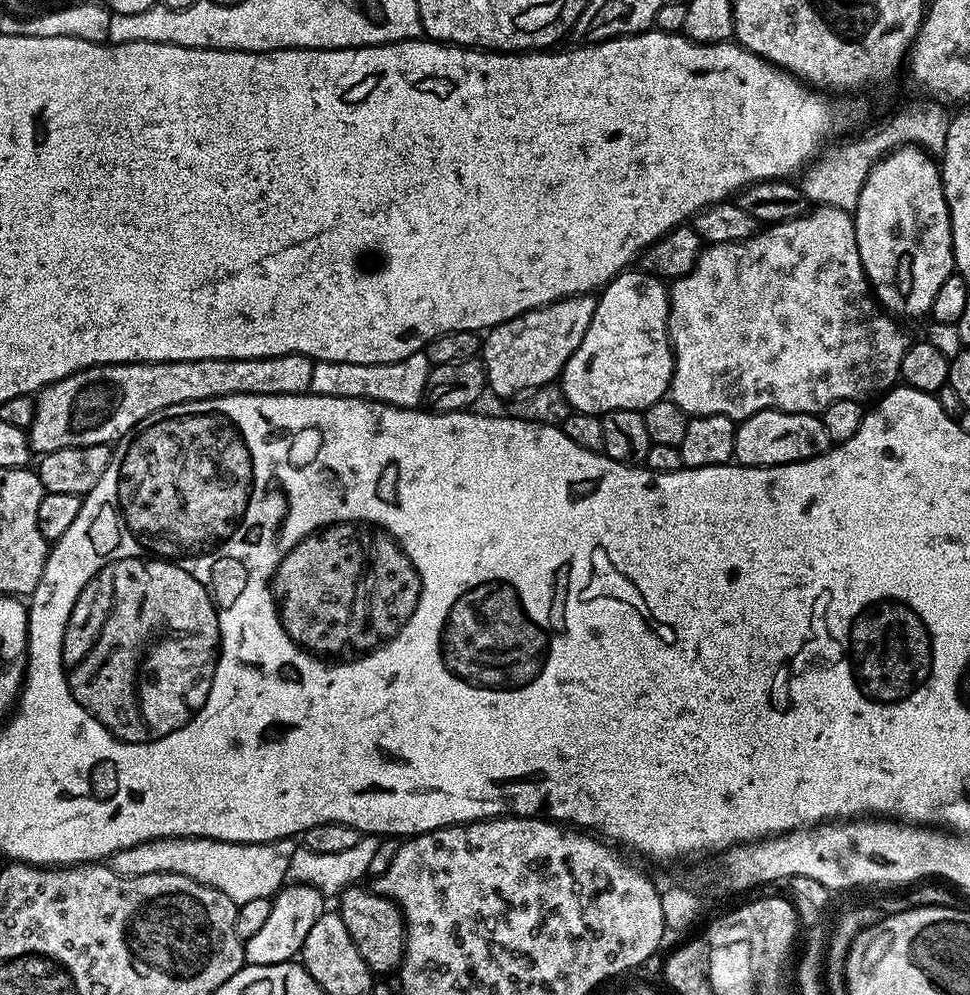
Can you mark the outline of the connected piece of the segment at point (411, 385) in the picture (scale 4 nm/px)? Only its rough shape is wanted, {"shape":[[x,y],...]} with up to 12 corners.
{"shape":[[314,362],[309,391],[400,408],[424,399],[432,365]]}

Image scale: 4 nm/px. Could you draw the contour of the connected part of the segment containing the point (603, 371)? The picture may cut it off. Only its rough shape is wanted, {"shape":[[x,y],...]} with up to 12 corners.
{"shape":[[625,270],[558,377],[577,412],[665,399],[670,288]]}

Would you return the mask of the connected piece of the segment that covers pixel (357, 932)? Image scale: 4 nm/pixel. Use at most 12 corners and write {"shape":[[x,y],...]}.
{"shape":[[349,886],[338,911],[373,974],[404,961],[395,900]]}

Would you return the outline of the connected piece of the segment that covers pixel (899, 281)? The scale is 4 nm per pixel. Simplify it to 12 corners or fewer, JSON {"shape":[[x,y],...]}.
{"shape":[[873,163],[858,254],[879,307],[927,317],[954,274],[939,163]]}

